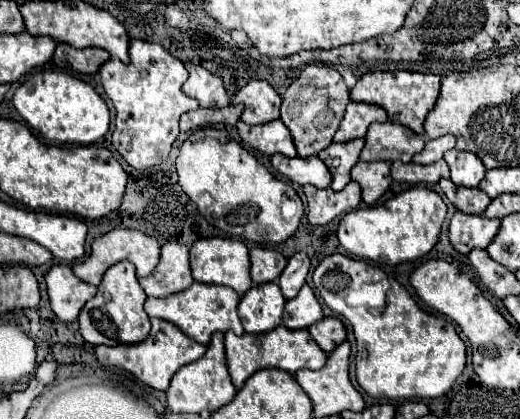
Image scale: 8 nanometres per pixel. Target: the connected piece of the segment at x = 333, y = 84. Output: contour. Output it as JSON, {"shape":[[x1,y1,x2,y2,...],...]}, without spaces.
{"shape":[[310,64,300,72,300,76,286,90,280,108,282,112,280,120,286,124,286,128,290,128,300,158,314,156,332,144,334,132,342,122,348,102,350,102,350,90,336,68,324,64]]}

